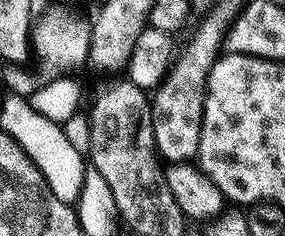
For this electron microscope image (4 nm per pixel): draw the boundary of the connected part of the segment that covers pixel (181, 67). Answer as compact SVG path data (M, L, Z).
M209 20L211 26L205 26L205 30L194 29L192 38L188 42L185 51L174 59L167 79L162 83L163 92L153 98L154 108L152 114L157 117L157 132L152 136L153 142L161 142L160 148L165 150L162 159L169 154L170 163L185 162L185 154L198 153L200 142L200 130L197 122L203 122L203 101L206 98L206 77L211 70L219 54L214 52L215 34L213 32L213 20Z

